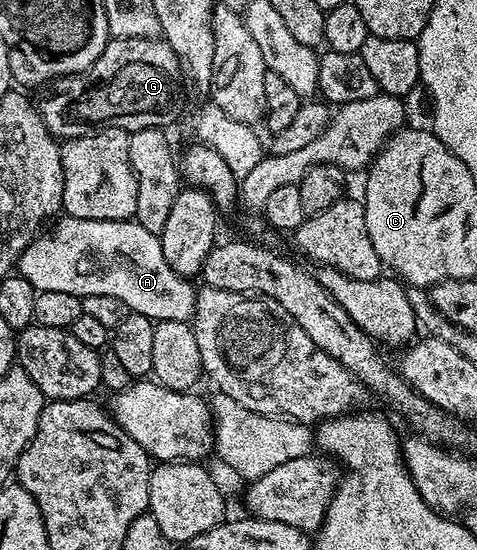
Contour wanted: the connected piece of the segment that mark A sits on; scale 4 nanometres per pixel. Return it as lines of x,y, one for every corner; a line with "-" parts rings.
64,214
59,221
52,231
44,230
24,249
17,264
18,274
23,275
36,292
73,293
80,297
104,294
123,302
128,312
144,315
152,321
186,323
194,320
197,287
191,284
194,282
190,278
169,269
169,261
165,261
165,253
161,253
158,235
149,233
149,229
131,219
82,219

